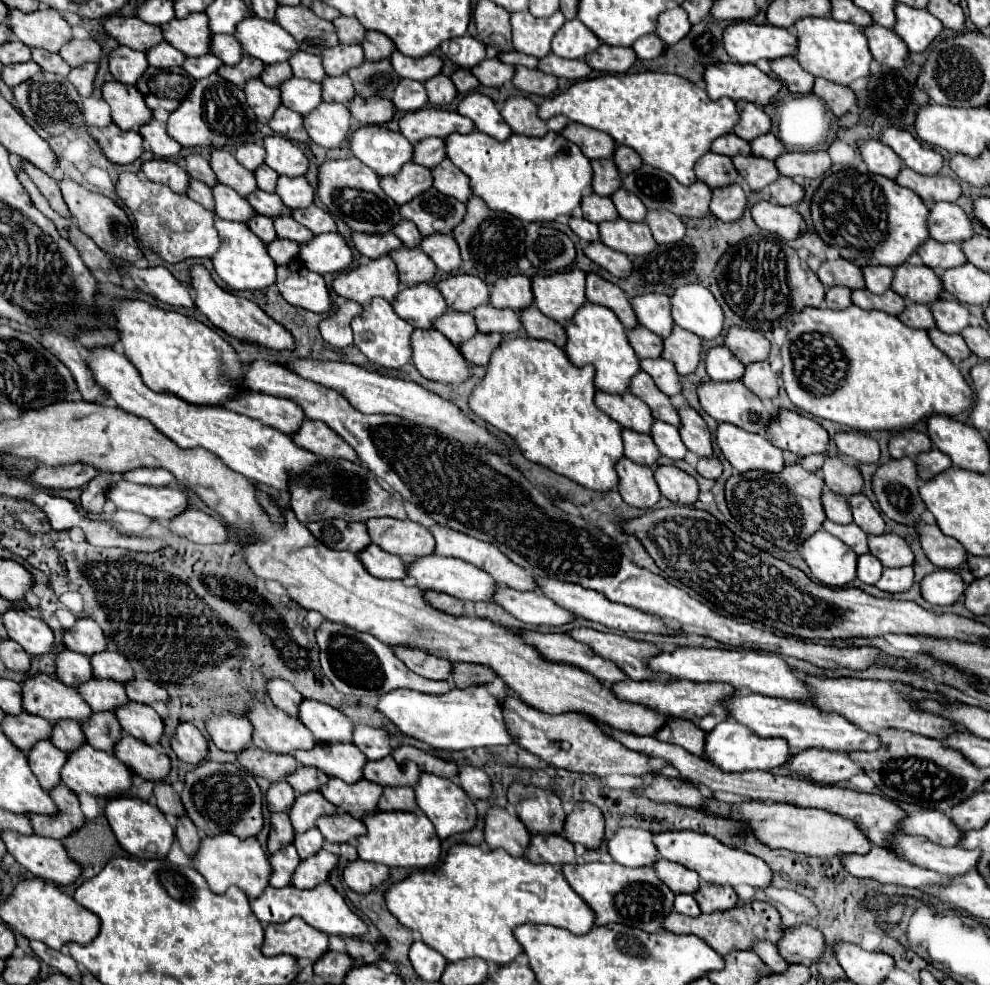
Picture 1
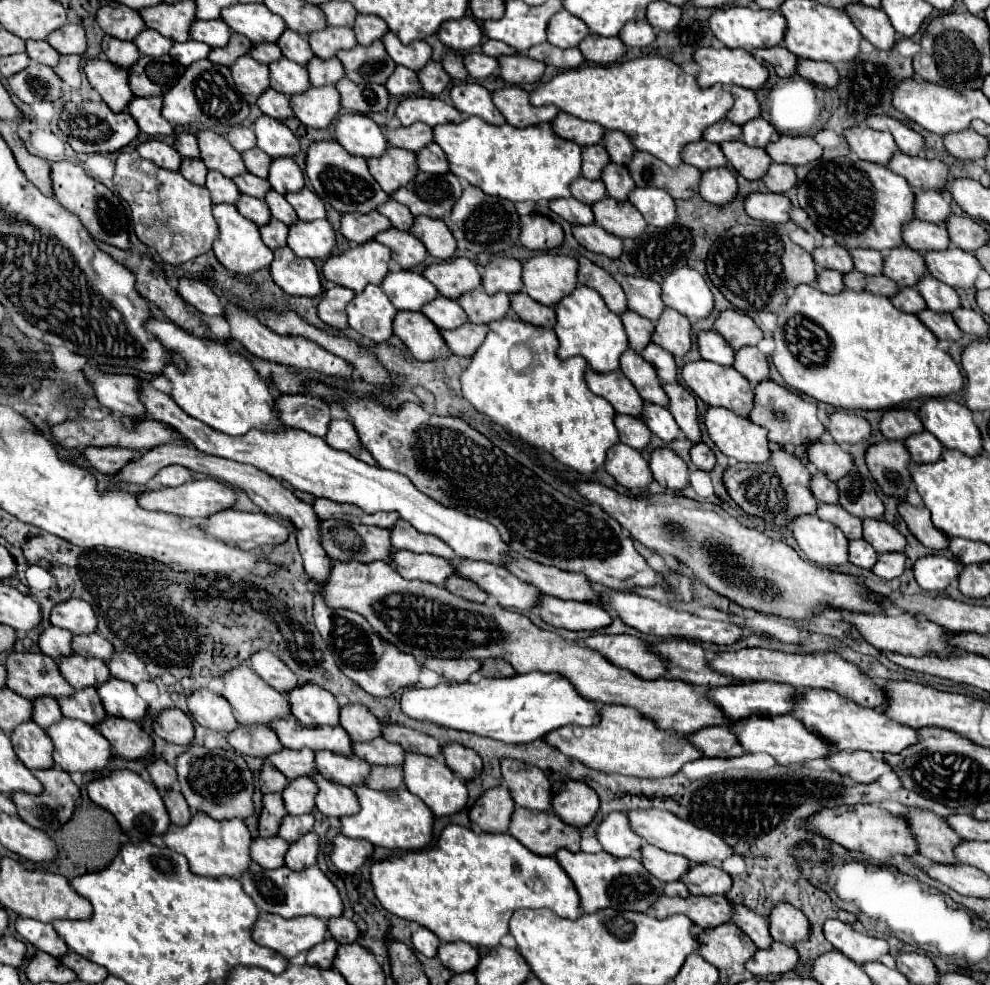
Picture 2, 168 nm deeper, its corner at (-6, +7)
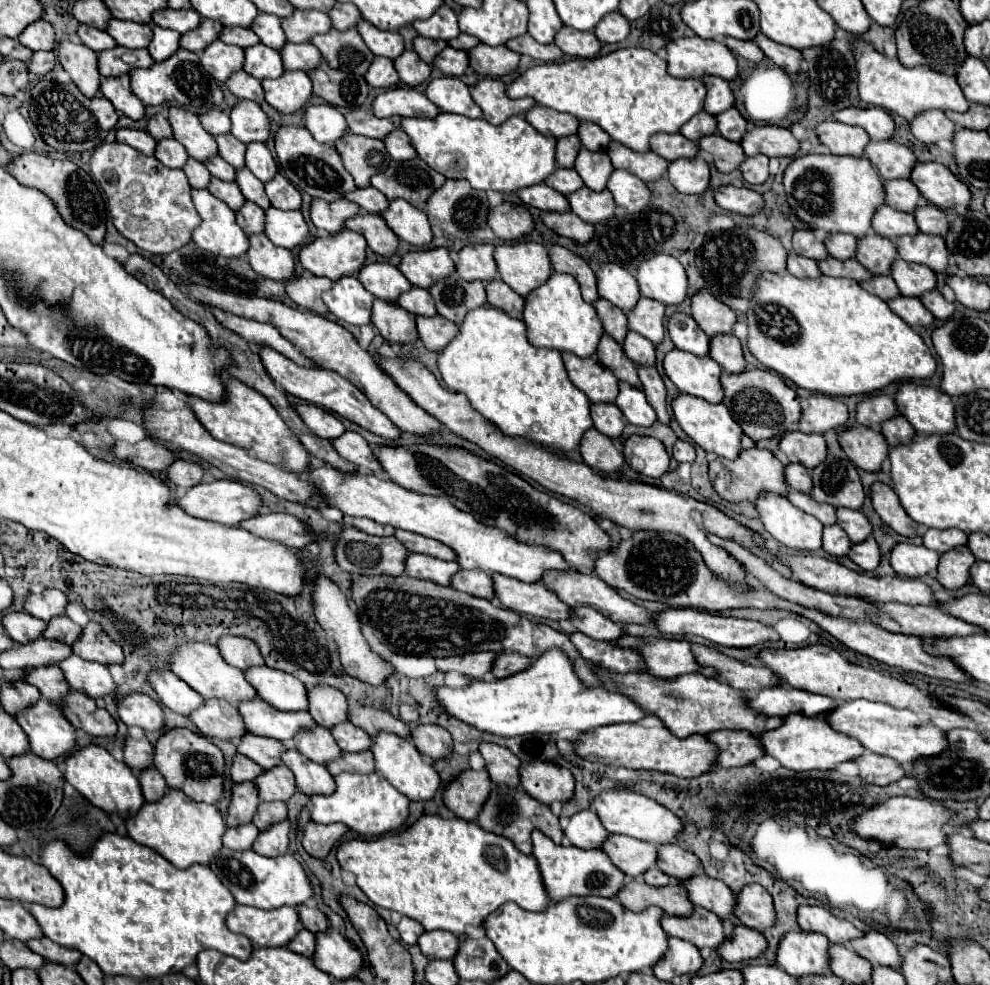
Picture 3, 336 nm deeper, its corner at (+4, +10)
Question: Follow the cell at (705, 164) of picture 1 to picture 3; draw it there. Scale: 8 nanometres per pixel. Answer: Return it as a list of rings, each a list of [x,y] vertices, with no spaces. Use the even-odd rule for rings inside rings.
[[[657,133],[657,137],[653,137],[651,141],[651,149],[665,157],[667,161],[673,161],[673,159],[681,159],[681,157],[695,157],[697,151],[699,151],[699,145],[695,141],[689,141],[685,139],[681,133],[673,133],[673,135],[667,135],[667,133]]]

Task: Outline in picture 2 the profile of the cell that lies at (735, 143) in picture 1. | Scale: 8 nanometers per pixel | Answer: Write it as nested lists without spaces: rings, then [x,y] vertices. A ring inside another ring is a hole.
[[[719,120],[719,124],[711,124],[711,128],[703,132],[703,138],[715,144],[721,144],[727,140],[741,140],[741,128],[737,124],[731,124],[729,120]]]

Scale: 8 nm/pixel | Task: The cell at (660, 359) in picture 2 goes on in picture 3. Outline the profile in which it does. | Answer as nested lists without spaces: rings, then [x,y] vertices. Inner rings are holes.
[[[629,331],[623,343],[627,357],[637,365],[655,365],[655,345],[641,337],[639,333]]]

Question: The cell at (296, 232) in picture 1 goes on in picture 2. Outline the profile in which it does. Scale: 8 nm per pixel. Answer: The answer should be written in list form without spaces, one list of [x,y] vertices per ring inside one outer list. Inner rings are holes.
[[[269,190],[269,192],[265,194],[265,202],[267,202],[273,218],[285,222],[287,226],[291,226],[291,224],[297,222],[297,214],[295,214],[295,210],[291,208],[291,204],[289,204],[281,194],[277,194],[275,190]]]

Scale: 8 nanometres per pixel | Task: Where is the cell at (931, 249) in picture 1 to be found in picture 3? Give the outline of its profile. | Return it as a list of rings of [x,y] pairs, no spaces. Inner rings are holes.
[[[883,205],[879,209],[879,213],[873,219],[873,229],[887,239],[897,239],[903,235],[915,235],[919,233],[917,221],[911,213],[903,213],[903,211],[895,211],[889,205]]]

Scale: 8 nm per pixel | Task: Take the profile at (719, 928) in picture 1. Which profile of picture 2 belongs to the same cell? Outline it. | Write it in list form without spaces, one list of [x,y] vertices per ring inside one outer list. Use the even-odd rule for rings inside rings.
[[[661,896],[651,908],[655,918],[665,918],[671,914],[685,914],[701,928],[715,928],[731,920],[731,904],[725,896],[689,896],[689,898],[669,898]]]

